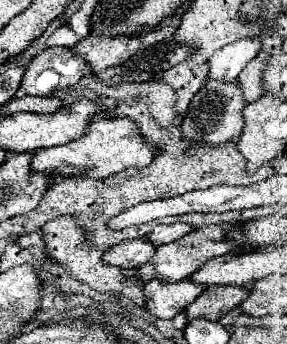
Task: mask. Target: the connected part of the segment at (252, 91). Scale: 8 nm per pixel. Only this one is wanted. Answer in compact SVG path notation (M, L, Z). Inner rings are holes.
M254 57L254 59L244 67L244 71L238 75L238 81L240 81L240 85L242 85L246 103L252 103L252 101L260 99L260 95L264 93L264 91L262 91L262 71L266 69L266 63L268 63L268 61L264 61L264 59L260 59L260 57Z

